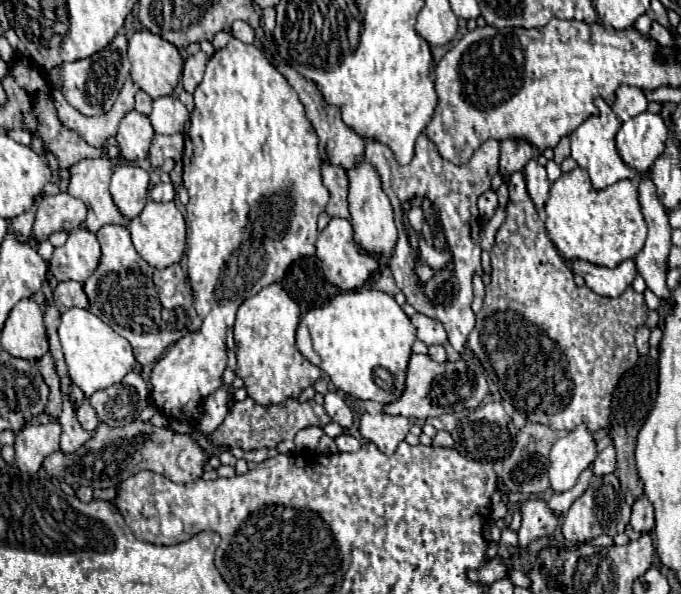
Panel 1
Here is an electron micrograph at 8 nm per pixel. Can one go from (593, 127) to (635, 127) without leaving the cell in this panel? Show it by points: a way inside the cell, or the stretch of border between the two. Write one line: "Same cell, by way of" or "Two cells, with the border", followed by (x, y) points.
Two cells, with the border (621, 123), (620, 131), (616, 136), (618, 152), (622, 160), (641, 175)

